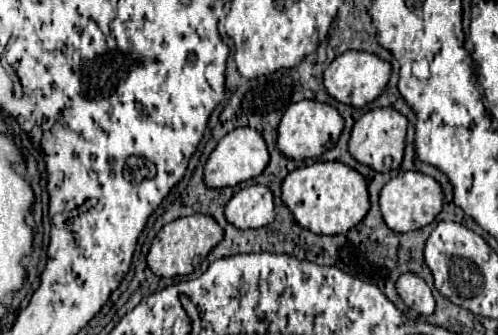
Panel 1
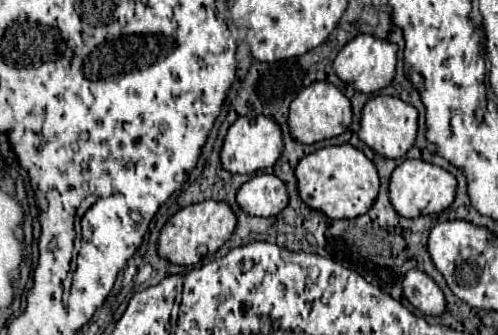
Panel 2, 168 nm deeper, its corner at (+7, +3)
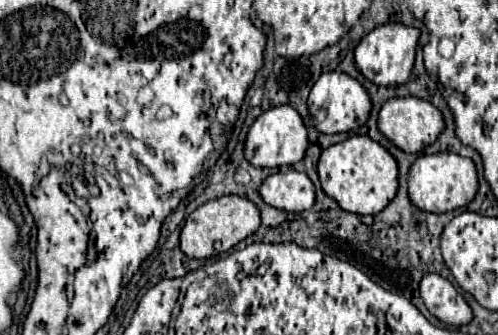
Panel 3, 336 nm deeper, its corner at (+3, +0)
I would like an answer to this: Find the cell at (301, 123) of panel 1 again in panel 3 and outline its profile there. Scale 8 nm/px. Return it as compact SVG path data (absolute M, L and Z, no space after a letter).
M341 71L323 73L319 77L319 81L313 85L307 105L309 105L309 113L315 121L315 127L321 133L355 131L361 125L365 125L365 121L369 119L369 113L371 113L371 99L369 99L367 89L357 79L353 79L351 75L341 73Z

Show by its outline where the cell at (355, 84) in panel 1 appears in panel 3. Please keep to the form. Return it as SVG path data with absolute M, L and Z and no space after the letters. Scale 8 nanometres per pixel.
M389 23L389 25L379 25L371 33L367 33L361 43L355 49L355 63L357 69L377 85L389 85L397 87L403 85L415 65L415 51L417 51L417 41L419 41L419 29L403 25L403 23Z

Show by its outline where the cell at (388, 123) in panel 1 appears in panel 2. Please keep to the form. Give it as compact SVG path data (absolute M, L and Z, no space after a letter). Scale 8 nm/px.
M375 96L363 106L357 136L373 152L385 158L401 158L413 146L415 134L417 134L417 110L411 104L405 104L403 100L393 96Z

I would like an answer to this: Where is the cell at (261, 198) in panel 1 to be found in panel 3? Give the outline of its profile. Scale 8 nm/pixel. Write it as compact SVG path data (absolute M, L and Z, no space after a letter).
M295 169L269 175L263 181L259 193L265 199L265 203L291 213L311 209L315 203L313 181L307 177L307 173L295 171Z

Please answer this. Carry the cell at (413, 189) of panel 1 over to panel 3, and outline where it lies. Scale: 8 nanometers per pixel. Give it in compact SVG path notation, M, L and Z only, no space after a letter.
M433 153L421 155L413 163L409 171L409 199L423 211L429 213L445 213L459 207L465 207L473 201L479 189L479 177L475 163L469 157L461 157L457 153Z

